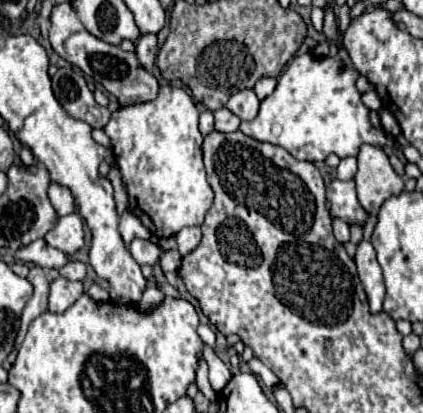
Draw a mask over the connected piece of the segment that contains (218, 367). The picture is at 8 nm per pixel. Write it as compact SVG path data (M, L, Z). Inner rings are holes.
M206 347L204 349L204 361L208 363L208 379L210 379L210 385L212 385L212 389L218 393L220 389L224 389L224 385L230 381L230 377L232 377L232 373L230 373L230 369L224 365L224 361L210 349L210 347Z

